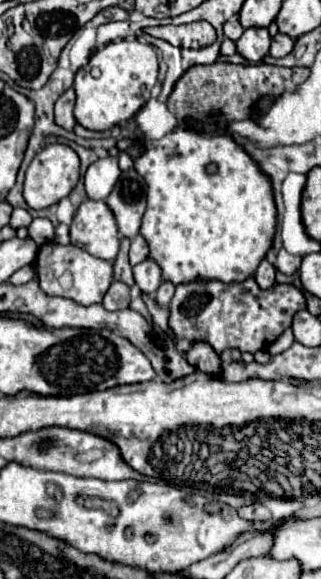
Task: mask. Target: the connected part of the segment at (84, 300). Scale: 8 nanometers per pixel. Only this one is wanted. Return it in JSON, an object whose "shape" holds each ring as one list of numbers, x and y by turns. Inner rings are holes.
{"shape":[[47,242,41,246,39,256,37,256,37,268,39,268,39,282,41,288,51,294,51,296,63,296,63,298,71,298,83,306,91,306,103,300,107,288,113,282,113,264,105,262,101,258,91,256,87,250,81,250,73,244,61,246,61,244,53,244],[69,272,69,274,67,274],[63,276,71,276,71,282,63,280]]}

